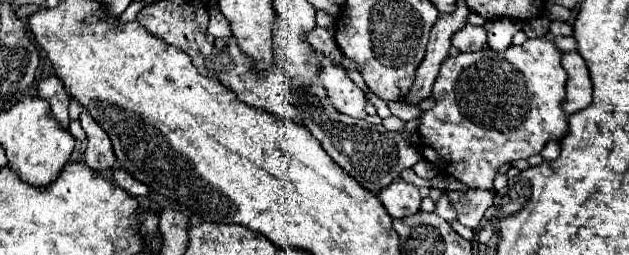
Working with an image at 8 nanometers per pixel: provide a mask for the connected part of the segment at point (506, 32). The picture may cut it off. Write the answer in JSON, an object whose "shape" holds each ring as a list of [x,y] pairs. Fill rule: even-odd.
{"shape":[[[502,18],[502,20],[488,20],[484,24],[486,32],[488,32],[488,46],[496,52],[506,50],[512,44],[512,36],[522,28],[522,22],[518,20],[510,20],[510,18]]]}

